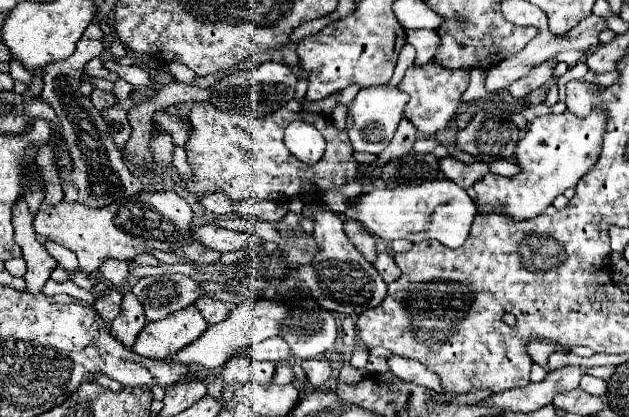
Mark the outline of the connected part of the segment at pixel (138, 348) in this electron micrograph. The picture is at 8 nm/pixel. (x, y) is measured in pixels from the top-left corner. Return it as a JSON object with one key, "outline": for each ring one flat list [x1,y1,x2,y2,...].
{"outline":[[196,305,180,309,166,319,148,323,140,337,136,339,132,351,142,357,164,359,178,351,178,347,186,347,194,339,198,339,208,329,206,319,200,315]]}

